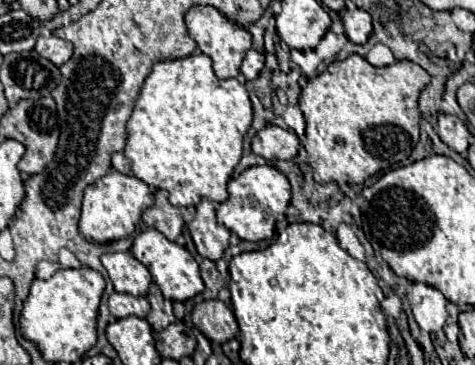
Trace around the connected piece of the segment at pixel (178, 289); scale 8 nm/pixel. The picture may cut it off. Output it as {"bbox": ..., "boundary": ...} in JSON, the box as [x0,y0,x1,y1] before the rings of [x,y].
{"bbox":[131,229,205,301],"boundary":[[[147,229],[139,237],[135,237],[131,253],[137,257],[137,261],[141,261],[149,269],[161,293],[171,301],[187,301],[205,289],[201,275],[199,275],[199,265],[193,259],[193,255],[185,247],[179,247],[177,243],[169,241],[157,229]]]}

